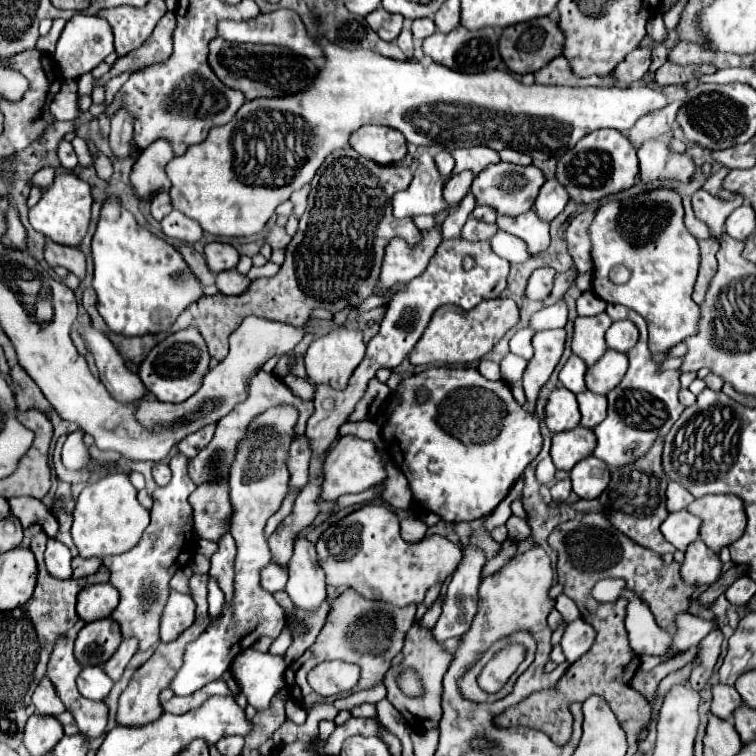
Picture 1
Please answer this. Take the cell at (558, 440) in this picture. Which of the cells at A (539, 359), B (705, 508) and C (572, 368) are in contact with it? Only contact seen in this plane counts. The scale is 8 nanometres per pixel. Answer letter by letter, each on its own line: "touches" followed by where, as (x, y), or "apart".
A: apart
B: apart
C: apart

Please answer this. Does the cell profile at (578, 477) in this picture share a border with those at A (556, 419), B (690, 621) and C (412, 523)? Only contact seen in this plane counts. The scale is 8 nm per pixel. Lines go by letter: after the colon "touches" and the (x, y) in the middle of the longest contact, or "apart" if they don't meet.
A: apart
B: apart
C: apart

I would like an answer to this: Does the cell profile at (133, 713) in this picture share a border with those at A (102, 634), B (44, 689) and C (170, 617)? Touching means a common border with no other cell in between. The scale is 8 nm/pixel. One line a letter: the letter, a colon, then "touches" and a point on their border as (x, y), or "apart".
A: apart
B: apart
C: touches (190, 625)

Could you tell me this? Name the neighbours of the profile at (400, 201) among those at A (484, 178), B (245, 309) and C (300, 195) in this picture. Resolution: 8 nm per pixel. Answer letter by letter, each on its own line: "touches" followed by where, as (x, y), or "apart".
A: apart
B: touches (392, 197)
C: apart

